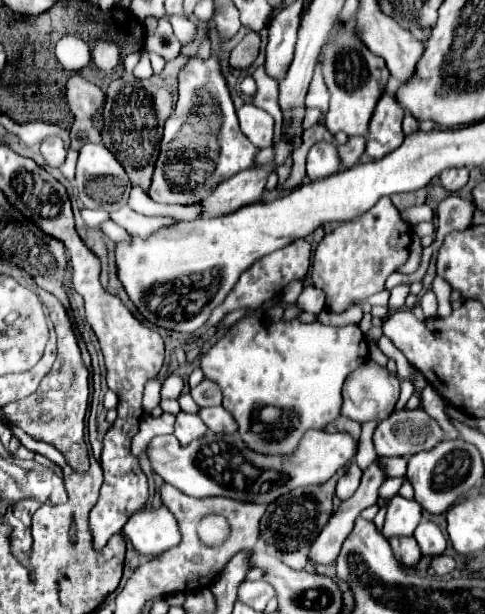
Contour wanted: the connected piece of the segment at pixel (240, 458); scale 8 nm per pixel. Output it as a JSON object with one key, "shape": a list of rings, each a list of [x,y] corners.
{"shape":[[[306,431],[298,449],[282,457],[266,457],[246,449],[246,443],[234,435],[206,433],[190,445],[180,445],[174,435],[154,437],[148,445],[148,459],[152,469],[178,491],[190,497],[230,497],[236,501],[270,503],[284,493],[306,485],[326,483],[340,467],[344,467],[356,453],[356,443],[348,433]]]}

